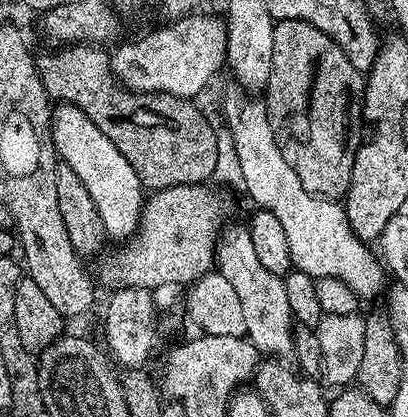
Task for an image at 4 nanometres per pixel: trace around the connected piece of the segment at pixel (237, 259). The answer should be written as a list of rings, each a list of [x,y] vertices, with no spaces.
[[[231,226],[222,231],[217,242],[217,270],[225,276],[225,280],[229,280],[229,284],[233,284],[233,292],[237,292],[237,300],[241,300],[246,337],[259,350],[260,355],[275,360],[286,359],[295,349],[295,332],[289,312],[289,299],[285,297],[285,284],[261,265],[246,227]]]

